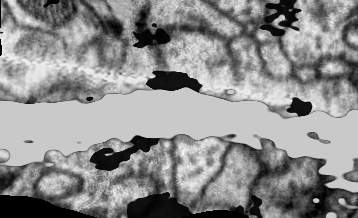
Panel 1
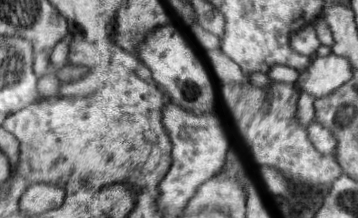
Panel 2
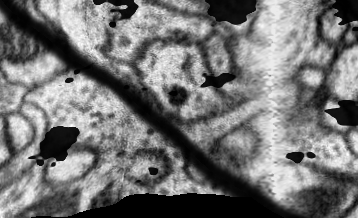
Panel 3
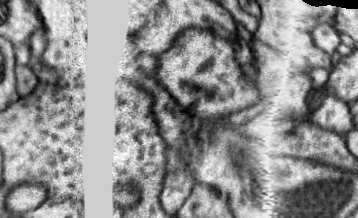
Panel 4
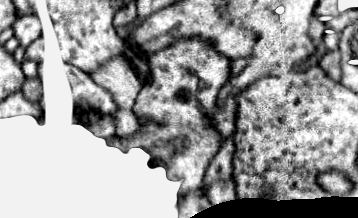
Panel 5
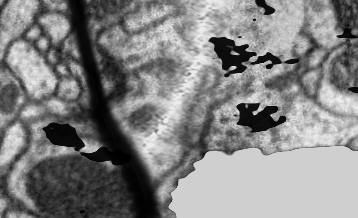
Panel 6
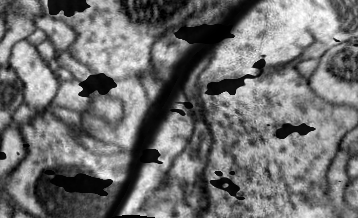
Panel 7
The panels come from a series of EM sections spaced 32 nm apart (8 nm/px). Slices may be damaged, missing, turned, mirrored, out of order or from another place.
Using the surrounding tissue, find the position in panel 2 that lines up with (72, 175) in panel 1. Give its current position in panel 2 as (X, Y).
(56, 186)

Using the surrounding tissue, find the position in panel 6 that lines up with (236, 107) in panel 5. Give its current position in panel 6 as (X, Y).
(210, 120)

